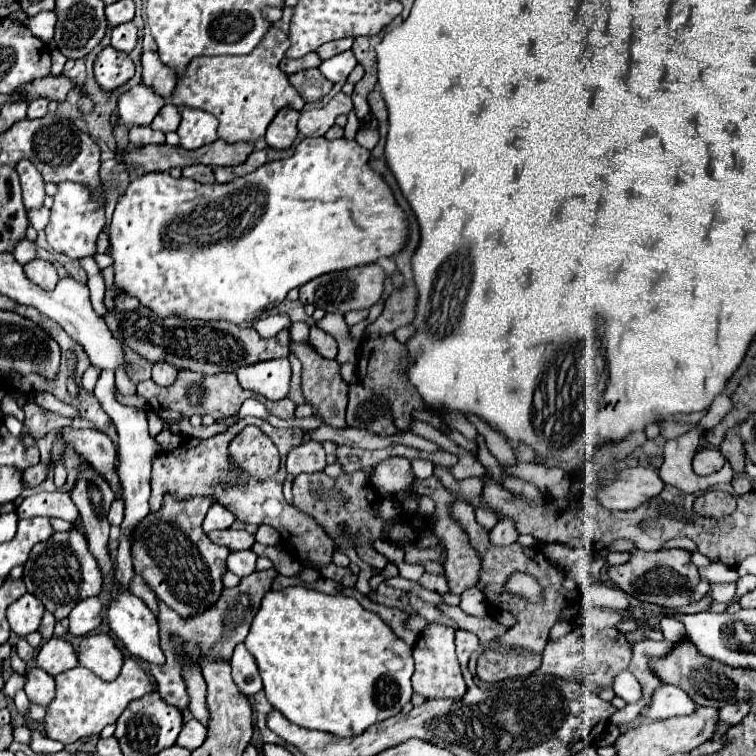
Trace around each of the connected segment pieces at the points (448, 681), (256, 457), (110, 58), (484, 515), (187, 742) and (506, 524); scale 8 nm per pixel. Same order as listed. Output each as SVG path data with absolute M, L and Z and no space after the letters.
M429 623L413 647L415 673L411 677L413 691L425 699L461 699L465 695L465 681L455 657L455 629L439 623Z
M247 425L237 433L228 449L230 461L255 479L273 477L279 469L279 453L275 445L255 425Z
M105 47L95 59L95 81L103 91L113 91L127 83L135 73L135 65L127 53Z
M479 507L479 509L475 511L475 517L477 517L477 523L479 523L483 529L491 529L491 527L499 521L499 517L497 517L493 511L485 509L485 507Z
M191 719L191 721L187 721L183 725L183 729L181 729L179 737L177 737L177 745L187 747L187 749L193 751L193 749L197 749L197 747L203 745L205 737L207 737L205 725L203 723L197 723L197 719Z
M501 519L491 531L489 531L489 543L491 545L499 545L499 547L507 547L511 543L515 543L517 539L517 531L511 519Z

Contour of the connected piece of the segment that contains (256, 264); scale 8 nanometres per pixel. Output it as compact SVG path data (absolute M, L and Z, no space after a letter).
M305 137L297 147L295 153L289 159L283 161L271 161L261 165L257 171L235 177L229 183L213 183L213 185L201 185L193 179L185 177L171 177L169 173L145 173L143 177L137 177L129 183L125 193L117 199L113 219L111 219L111 231L109 231L109 255L113 257L113 273L115 273L115 287L125 291L127 295L133 295L139 299L141 305L149 307L155 315L161 317L181 317L181 319L201 319L201 321L213 321L223 319L231 321L235 325L241 325L245 321L257 319L269 305L279 305L287 293L293 287L301 287L303 283L329 273L329 271L343 271L357 265L367 265L377 261L379 257L391 257L393 253L401 251L407 239L407 221L403 211L393 199L391 189L387 183L369 167L369 151L361 147L357 141L351 139L325 139L325 137Z

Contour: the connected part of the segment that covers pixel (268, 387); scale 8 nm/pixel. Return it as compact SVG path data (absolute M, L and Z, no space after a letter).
M271 359L237 369L237 379L243 389L255 391L267 399L283 399L289 389L291 367L287 359Z

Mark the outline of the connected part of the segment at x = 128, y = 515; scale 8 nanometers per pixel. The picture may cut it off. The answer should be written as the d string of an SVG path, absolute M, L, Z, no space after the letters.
M105 371L99 373L97 385L93 395L97 397L101 409L111 417L113 425L117 427L117 435L119 435L119 479L123 483L123 501L125 501L125 519L121 523L123 533L129 537L133 533L133 527L151 511L149 509L149 473L151 473L151 463L155 459L155 455L160 453L160 445L151 437L149 429L147 429L147 415L141 409L135 407L125 407L123 403L117 401L117 393L115 393L115 381L113 375L107 375Z

